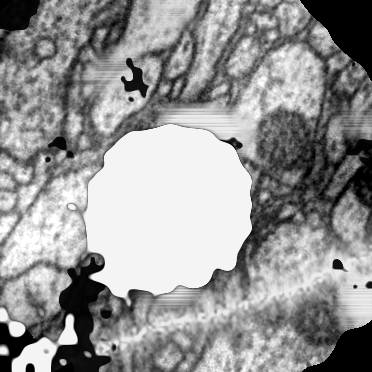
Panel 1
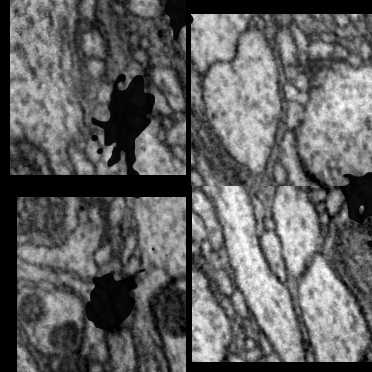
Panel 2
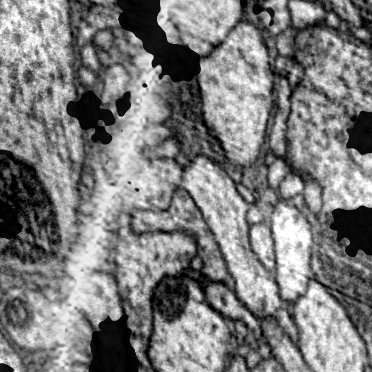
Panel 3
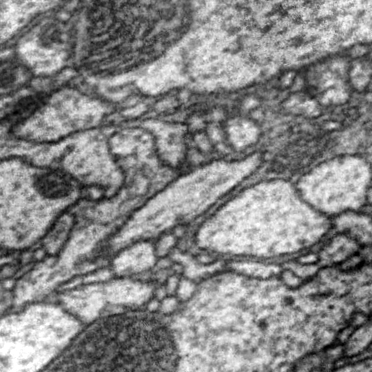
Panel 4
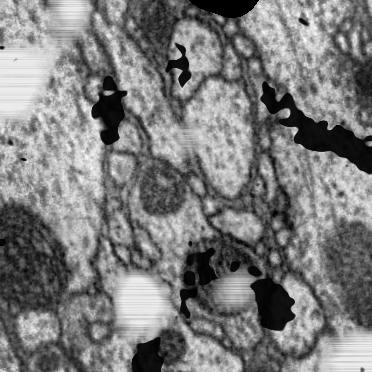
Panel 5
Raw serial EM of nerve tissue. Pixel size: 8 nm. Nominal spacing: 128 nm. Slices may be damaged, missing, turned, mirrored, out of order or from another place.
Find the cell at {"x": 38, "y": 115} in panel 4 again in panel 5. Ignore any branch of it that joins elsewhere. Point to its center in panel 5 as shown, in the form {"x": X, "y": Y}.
{"x": 113, "y": 275}

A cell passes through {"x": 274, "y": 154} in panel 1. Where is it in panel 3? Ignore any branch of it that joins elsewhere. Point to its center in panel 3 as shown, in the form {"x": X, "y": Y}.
{"x": 190, "y": 343}

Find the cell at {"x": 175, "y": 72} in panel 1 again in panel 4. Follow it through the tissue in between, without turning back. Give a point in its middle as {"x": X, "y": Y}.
{"x": 140, "y": 256}

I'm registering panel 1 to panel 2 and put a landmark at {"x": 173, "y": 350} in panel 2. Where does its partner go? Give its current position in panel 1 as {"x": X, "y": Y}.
{"x": 309, "y": 100}

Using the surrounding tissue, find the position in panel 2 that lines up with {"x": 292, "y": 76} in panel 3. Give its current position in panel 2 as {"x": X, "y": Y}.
{"x": 294, "y": 98}

